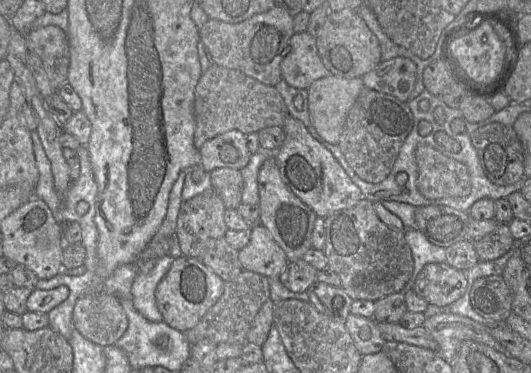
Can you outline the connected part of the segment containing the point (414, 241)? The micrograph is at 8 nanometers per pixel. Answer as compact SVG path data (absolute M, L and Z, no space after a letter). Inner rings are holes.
M416 229L405 230L405 240L412 252L414 269L412 276L404 290L406 293L413 290L418 274L423 267L429 263L445 263L446 251L440 246L436 246Z

